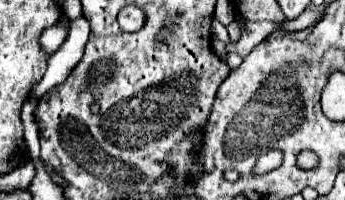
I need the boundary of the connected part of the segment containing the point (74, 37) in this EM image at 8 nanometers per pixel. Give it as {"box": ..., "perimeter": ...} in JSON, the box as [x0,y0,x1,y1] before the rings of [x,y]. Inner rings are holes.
{"box":[30,16,90,98],"perimeter":[[[84,16],[70,20],[70,32],[68,32],[66,42],[60,46],[60,50],[56,54],[50,56],[46,73],[40,80],[40,84],[34,84],[34,88],[30,90],[30,94],[34,98],[41,98],[54,86],[66,80],[66,76],[74,70],[74,66],[82,58],[88,34],[90,34],[90,26]]]}

